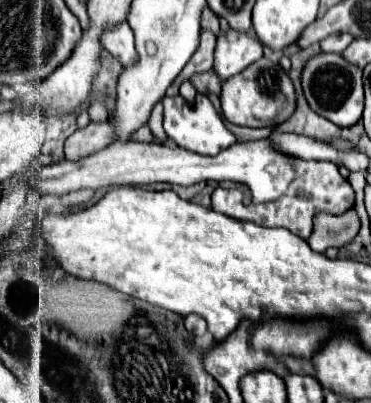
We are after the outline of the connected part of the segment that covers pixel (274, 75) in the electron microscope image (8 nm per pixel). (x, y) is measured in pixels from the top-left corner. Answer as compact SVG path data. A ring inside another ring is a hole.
M261 58L247 66L241 74L223 82L221 90L221 110L227 122L249 128L269 128L279 126L289 120L297 106L297 94L289 74L273 64L269 58Z

